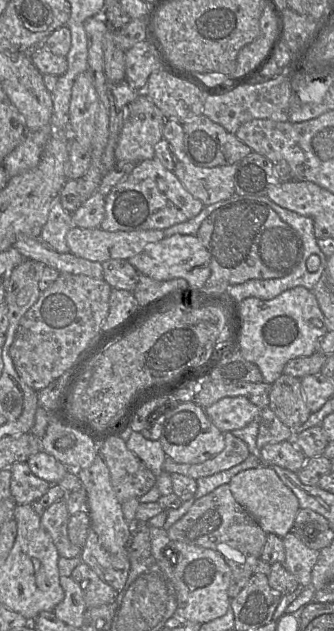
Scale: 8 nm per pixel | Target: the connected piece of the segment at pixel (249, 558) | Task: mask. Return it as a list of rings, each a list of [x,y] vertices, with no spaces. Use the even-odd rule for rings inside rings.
[[[228,484],[220,485],[211,493],[197,499],[167,533],[171,541],[214,549],[222,555],[231,570],[228,588],[230,599],[237,596],[254,574],[254,567],[260,559],[267,537],[267,533],[252,516],[236,502]]]

